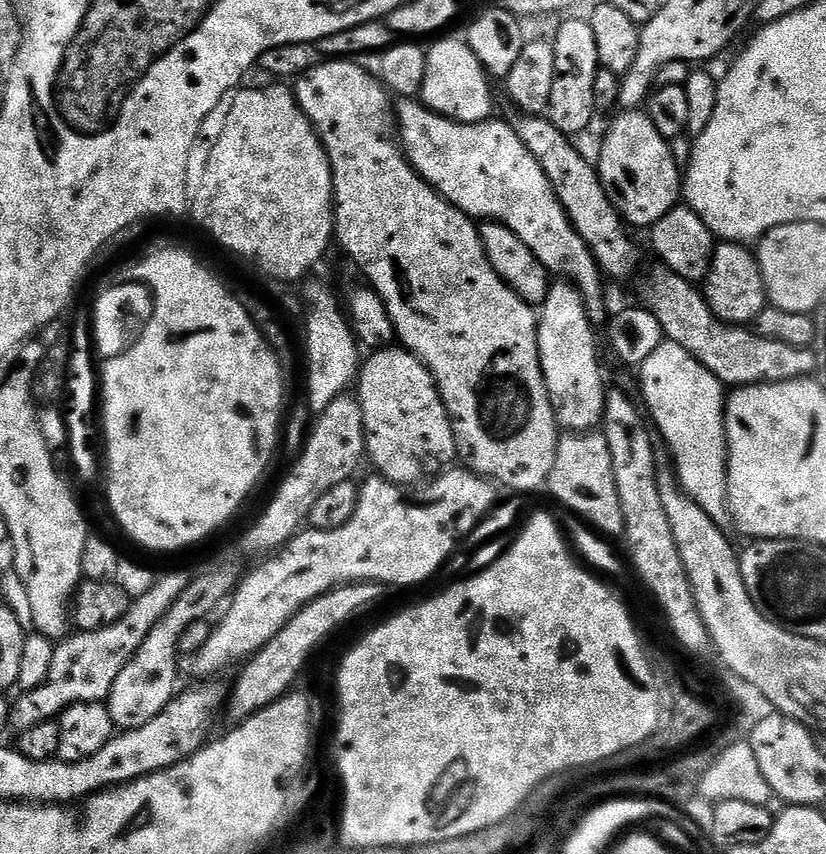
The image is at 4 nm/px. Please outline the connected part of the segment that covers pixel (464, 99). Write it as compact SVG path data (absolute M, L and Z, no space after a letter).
M463 39L440 40L427 49L426 82L422 82L419 99L432 112L459 124L477 124L489 119L492 112L492 84L484 63Z

